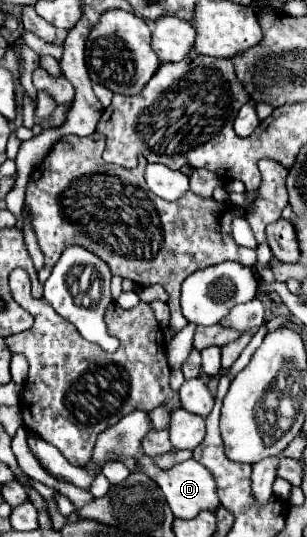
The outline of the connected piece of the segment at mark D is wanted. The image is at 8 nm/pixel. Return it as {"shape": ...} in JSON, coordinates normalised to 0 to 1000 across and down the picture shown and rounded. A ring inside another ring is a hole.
{"shape":[[[466,851],[453,858],[459,858],[459,877],[479,881],[524,907],[524,914],[577,966],[635,966],[635,959],[648,959],[655,952],[700,952],[720,940],[713,926],[707,926],[707,903],[700,903],[694,885],[674,877],[674,870],[642,862],[635,855],[609,855],[544,877],[505,870],[492,851]]]}

